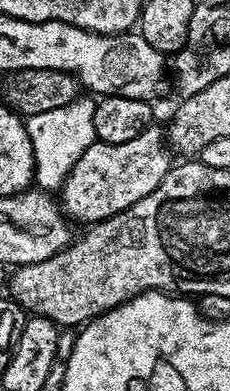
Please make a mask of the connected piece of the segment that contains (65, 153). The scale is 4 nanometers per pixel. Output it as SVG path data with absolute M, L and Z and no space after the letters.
M78 96L65 107L52 108L49 112L39 112L25 118L25 127L33 145L33 176L36 185L46 192L60 191L67 176L83 152L96 139L95 108L97 102L92 97Z

